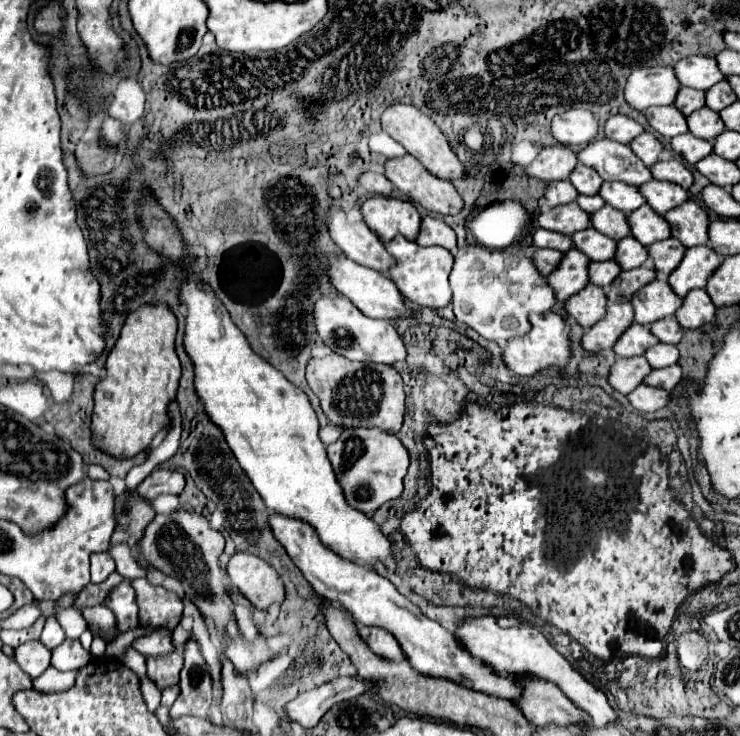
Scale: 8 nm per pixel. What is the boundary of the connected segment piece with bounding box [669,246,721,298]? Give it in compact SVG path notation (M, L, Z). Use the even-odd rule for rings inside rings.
M695 246L685 252L681 264L671 272L669 286L679 298L685 298L689 290L703 288L707 284L707 278L713 274L719 262L721 258L715 256L709 246Z

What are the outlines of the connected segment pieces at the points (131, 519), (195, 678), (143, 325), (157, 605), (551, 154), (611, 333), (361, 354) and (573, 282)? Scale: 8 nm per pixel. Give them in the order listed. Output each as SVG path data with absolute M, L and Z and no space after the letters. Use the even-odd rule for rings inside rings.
M123 492L115 500L117 528L113 532L111 544L127 544L133 548L141 540L147 524L153 520L153 516L155 516L155 512L147 500L137 500L135 494Z
M191 640L185 646L183 656L185 656L185 666L181 670L181 694L171 706L169 716L171 718L181 718L181 716L207 718L207 710L213 700L211 676L195 640Z
M151 304L131 312L125 320L121 336L105 362L105 378L101 378L95 386L95 408L91 420L91 436L95 440L95 448L119 458L127 460L137 456L139 452L147 452L157 434L167 432L171 428L171 418L167 406L177 398L177 386L181 378L181 364L175 354L175 332L177 320L173 312L165 304Z
M147 578L131 580L131 586L137 596L139 606L139 620L145 626L167 626L175 628L179 624L183 602L175 592L169 592L161 586L151 586Z
M555 144L549 148L543 148L539 156L525 168L525 174L529 178L537 178L543 182L555 182L555 180L567 180L571 170L577 166L577 156L567 146Z
M629 302L607 304L605 316L583 334L581 338L583 350L587 350L589 354L597 354L601 350L613 348L617 338L631 326L631 322L633 322L633 308Z
M327 296L317 300L313 304L313 324L317 336L325 342L325 346L329 346L333 352L349 360L395 364L399 360L405 360L407 356L403 340L389 320L367 318L343 296Z
M567 250L563 254L563 264L559 264L559 268L547 276L547 282L551 288L555 288L559 302L565 302L569 296L587 286L587 266L587 256L583 256L579 250Z

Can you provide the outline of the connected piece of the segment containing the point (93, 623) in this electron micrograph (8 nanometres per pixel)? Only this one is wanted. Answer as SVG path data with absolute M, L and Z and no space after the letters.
M93 606L93 608L81 608L81 616L85 618L89 630L101 632L105 642L111 644L119 632L115 632L115 614L107 606Z

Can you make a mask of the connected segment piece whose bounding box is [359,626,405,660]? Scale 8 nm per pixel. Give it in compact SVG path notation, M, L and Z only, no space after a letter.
M361 626L359 628L361 638L365 638L367 646L379 654L379 656L387 656L387 660L403 660L403 650L399 648L399 642L395 640L395 636L391 636L387 630L383 628L375 628L375 626Z

